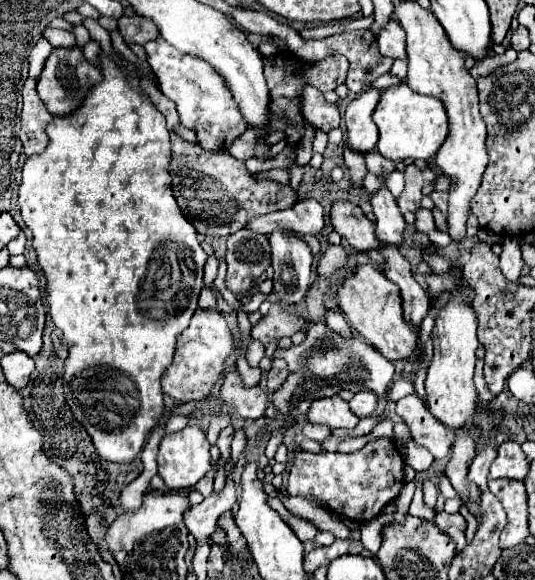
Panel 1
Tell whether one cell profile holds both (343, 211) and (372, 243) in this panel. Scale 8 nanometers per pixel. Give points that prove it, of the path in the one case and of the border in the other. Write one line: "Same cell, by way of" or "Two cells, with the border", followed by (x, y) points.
Same cell, by way of (344, 224)

